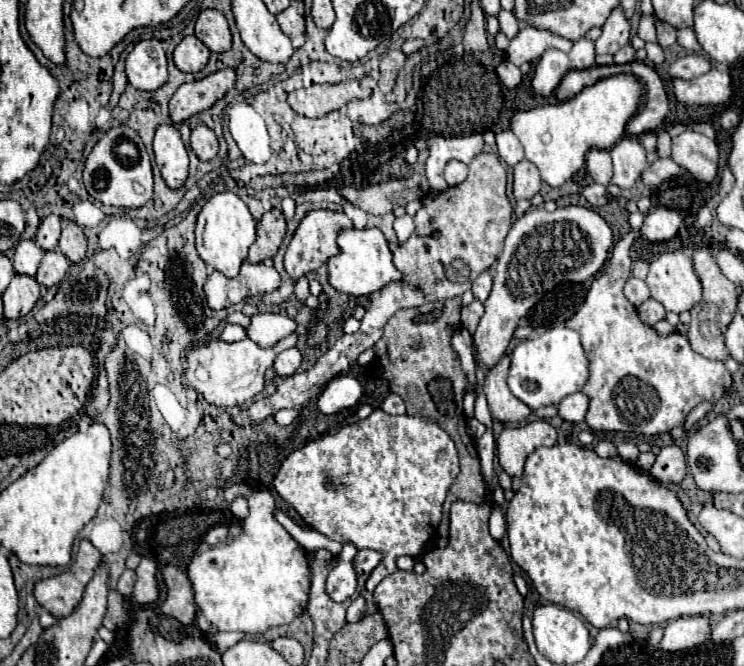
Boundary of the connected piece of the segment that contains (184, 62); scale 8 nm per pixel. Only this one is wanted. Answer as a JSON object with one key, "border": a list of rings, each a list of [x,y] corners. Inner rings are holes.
{"border":[[[187,35],[175,47],[173,61],[179,71],[195,73],[195,71],[201,71],[201,67],[205,67],[209,55],[211,55],[211,51],[195,35]]]}

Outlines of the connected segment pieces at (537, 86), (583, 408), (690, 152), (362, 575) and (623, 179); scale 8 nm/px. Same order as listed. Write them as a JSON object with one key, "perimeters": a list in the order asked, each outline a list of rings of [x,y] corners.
{"perimeters":[[[[551,49],[551,51],[545,51],[541,55],[541,61],[535,69],[535,77],[531,81],[531,89],[537,93],[537,95],[551,95],[553,89],[559,85],[561,77],[569,71],[569,57],[567,53],[563,51],[557,51],[557,49]]],[[[577,391],[577,393],[569,395],[569,397],[565,397],[557,407],[559,407],[559,415],[561,415],[565,421],[569,421],[569,423],[579,423],[579,421],[583,421],[583,417],[585,417],[585,413],[587,413],[589,397],[587,397],[585,393]]],[[[687,129],[671,139],[671,159],[687,169],[695,179],[711,183],[717,175],[719,149],[713,139]]],[[[361,549],[355,559],[353,559],[353,567],[357,573],[357,581],[359,581],[359,589],[365,587],[365,581],[369,577],[369,573],[379,565],[379,561],[383,559],[383,555],[379,551],[373,549]]],[[[625,135],[611,147],[613,157],[613,179],[611,183],[621,189],[631,189],[637,181],[641,171],[647,167],[647,151],[639,137]]]]}

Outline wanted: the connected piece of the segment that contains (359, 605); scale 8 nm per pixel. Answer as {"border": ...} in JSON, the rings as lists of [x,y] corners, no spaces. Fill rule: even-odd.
{"border":[[[359,595],[357,599],[353,599],[353,603],[349,605],[349,609],[347,609],[347,621],[351,623],[355,623],[355,621],[359,621],[359,619],[363,619],[365,617],[365,599]]]}

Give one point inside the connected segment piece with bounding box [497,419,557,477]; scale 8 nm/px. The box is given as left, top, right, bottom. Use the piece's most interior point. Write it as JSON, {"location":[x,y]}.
{"location":[514,444]}

